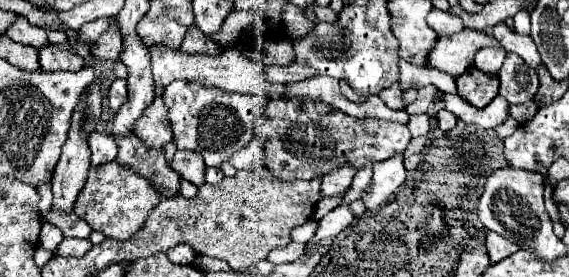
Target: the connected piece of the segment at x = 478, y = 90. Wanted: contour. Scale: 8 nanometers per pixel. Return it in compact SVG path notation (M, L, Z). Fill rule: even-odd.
M470 67L470 71L456 77L458 95L466 99L470 105L484 109L498 93L498 79L490 75L482 75L476 67Z

